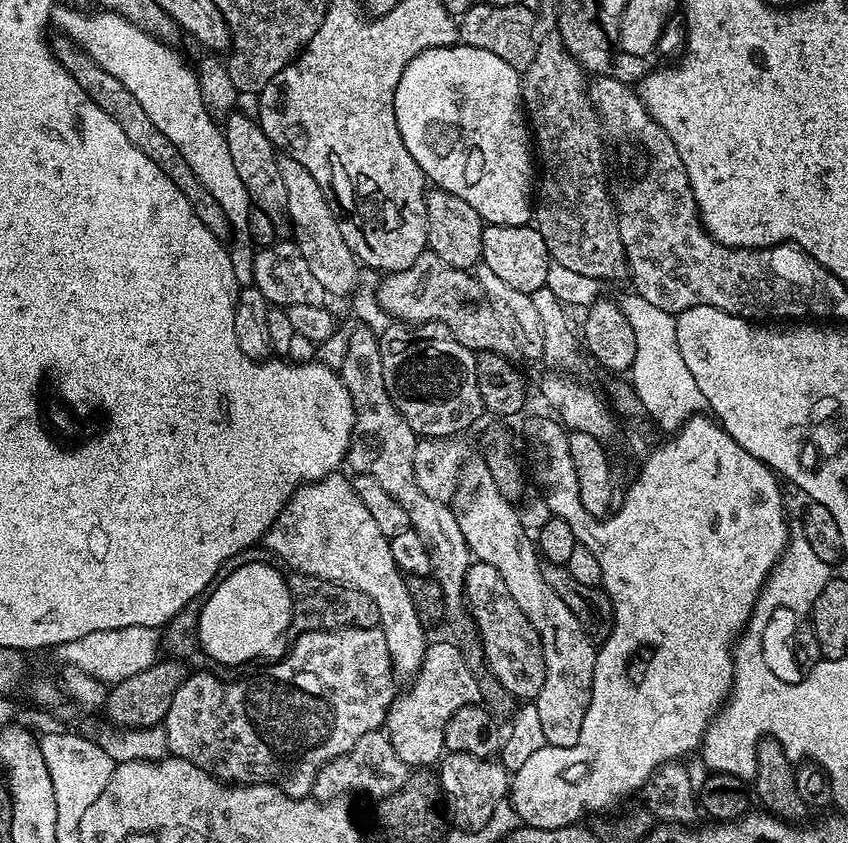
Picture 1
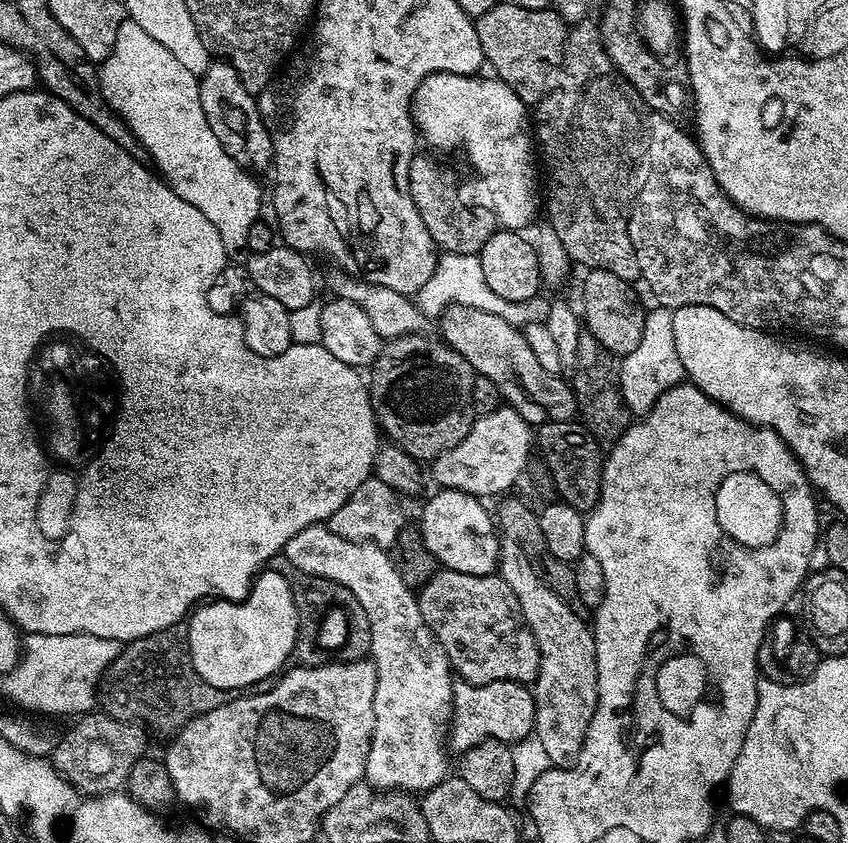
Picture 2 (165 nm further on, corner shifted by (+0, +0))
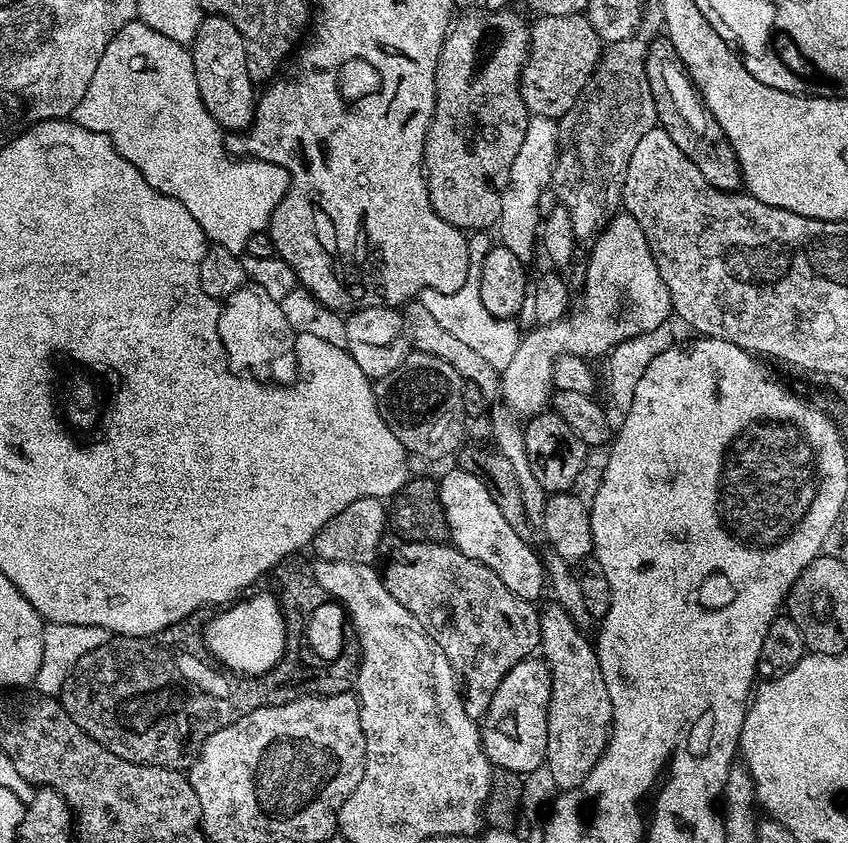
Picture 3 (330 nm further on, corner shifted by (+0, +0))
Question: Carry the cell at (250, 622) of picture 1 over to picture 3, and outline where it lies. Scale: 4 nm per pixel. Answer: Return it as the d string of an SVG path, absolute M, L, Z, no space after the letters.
M258 598L222 616L218 622L210 626L208 642L212 650L220 658L224 658L226 664L234 666L235 675L249 678L263 676L266 670L270 670L272 662L278 658L282 646L282 622L274 602L270 598Z

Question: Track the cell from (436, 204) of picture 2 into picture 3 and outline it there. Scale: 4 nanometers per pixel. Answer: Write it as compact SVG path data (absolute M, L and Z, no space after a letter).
M511 7L497 8L494 12L482 12L479 10L469 11L464 17L457 19L452 27L448 29L448 37L444 39L444 45L440 51L440 57L436 63L436 101L434 102L434 114L426 134L424 143L424 181L428 187L430 206L438 218L450 222L450 226L463 228L465 233L472 234L477 230L488 230L484 228L496 226L499 222L499 214L502 211L502 198L500 193L506 187L510 178L511 163L518 154L520 145L526 135L530 113L522 102L520 93L520 71L524 63L528 61L528 34L530 31L529 21L523 20L516 12L511 12Z

